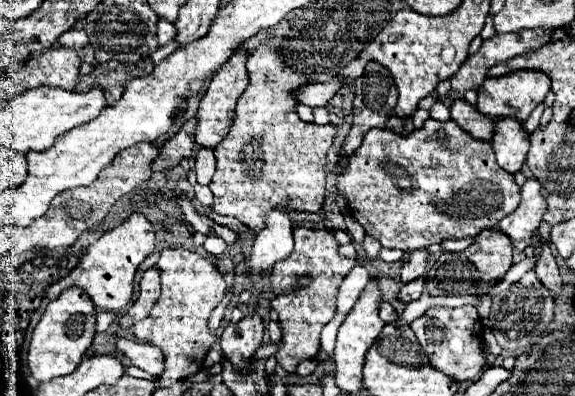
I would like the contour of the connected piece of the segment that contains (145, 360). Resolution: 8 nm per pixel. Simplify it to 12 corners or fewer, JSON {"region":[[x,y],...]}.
{"region":[[119,339],[131,365],[153,377],[163,373],[165,355],[157,345]]}

